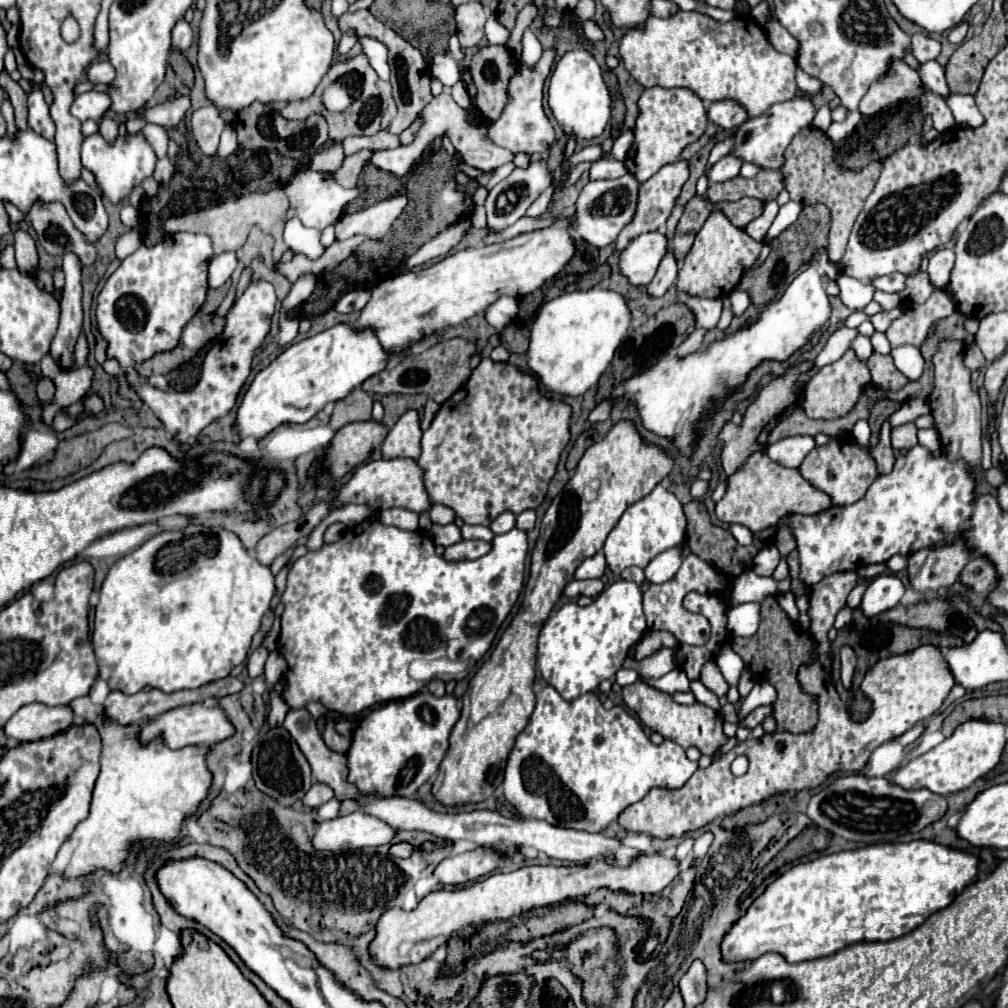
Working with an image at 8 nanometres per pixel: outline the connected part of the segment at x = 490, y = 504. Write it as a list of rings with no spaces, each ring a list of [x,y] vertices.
[[[482,358],[464,388],[440,406],[432,426],[422,434],[422,454],[416,462],[424,470],[424,488],[430,504],[450,506],[466,524],[490,526],[506,510],[520,514],[526,508],[536,508],[544,500],[548,482],[556,472],[560,452],[568,440],[568,404],[542,398],[536,390],[534,376],[518,372],[512,364]]]

